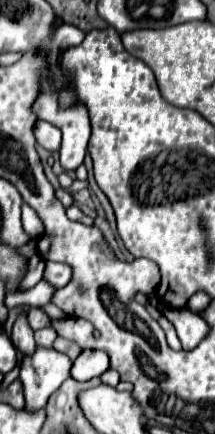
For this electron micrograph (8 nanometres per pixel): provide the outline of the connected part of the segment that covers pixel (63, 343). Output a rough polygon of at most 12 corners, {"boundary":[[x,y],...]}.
{"boundary":[[56,338],[54,348],[68,354],[72,360],[82,348],[68,338]]}

